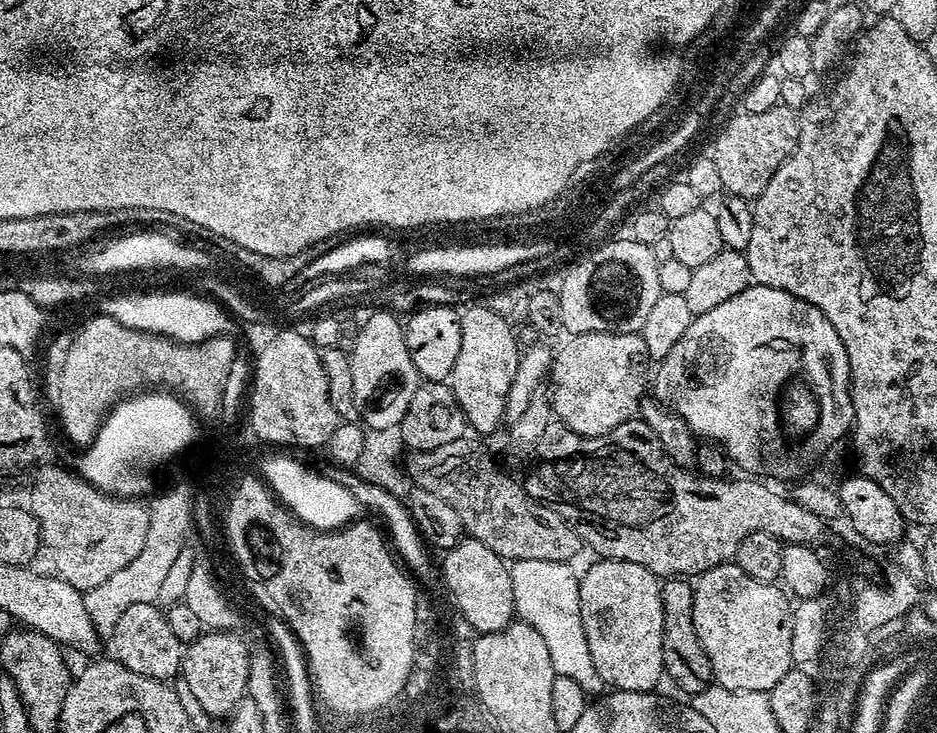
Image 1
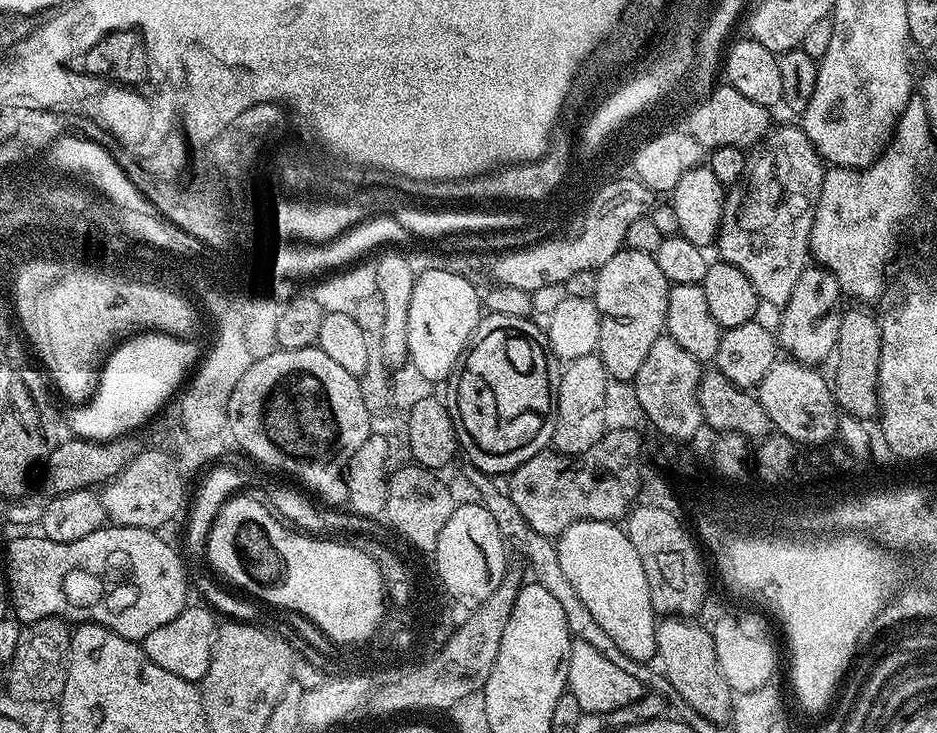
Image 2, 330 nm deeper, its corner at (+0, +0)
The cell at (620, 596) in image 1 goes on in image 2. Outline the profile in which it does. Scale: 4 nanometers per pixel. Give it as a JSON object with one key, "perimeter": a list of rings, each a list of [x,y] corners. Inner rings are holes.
{"perimeter":[[[583,520],[560,533],[555,545],[563,573],[598,625],[613,638],[614,646],[635,660],[653,659],[658,617],[652,610],[642,558],[638,558],[638,550],[634,550],[634,542],[630,542],[627,531],[610,520]]]}

